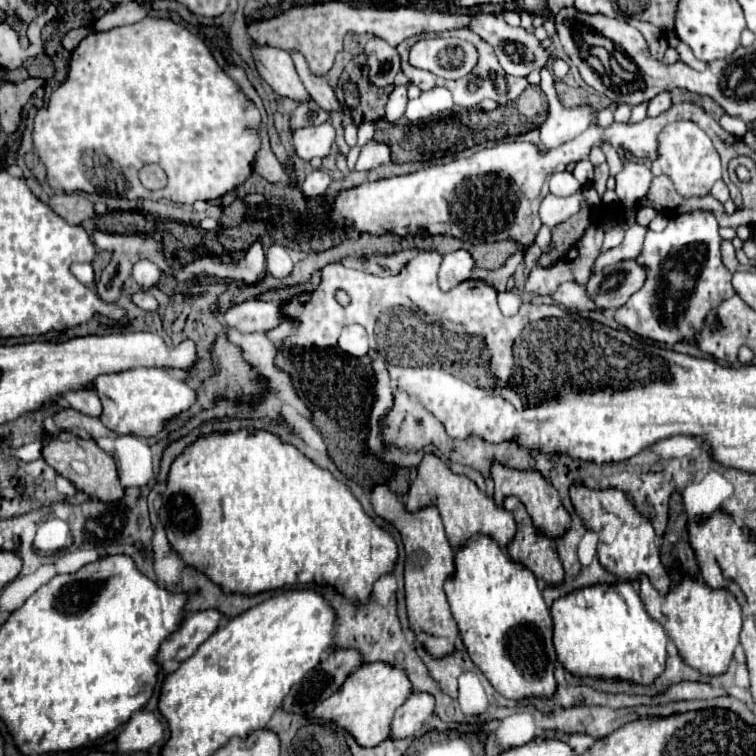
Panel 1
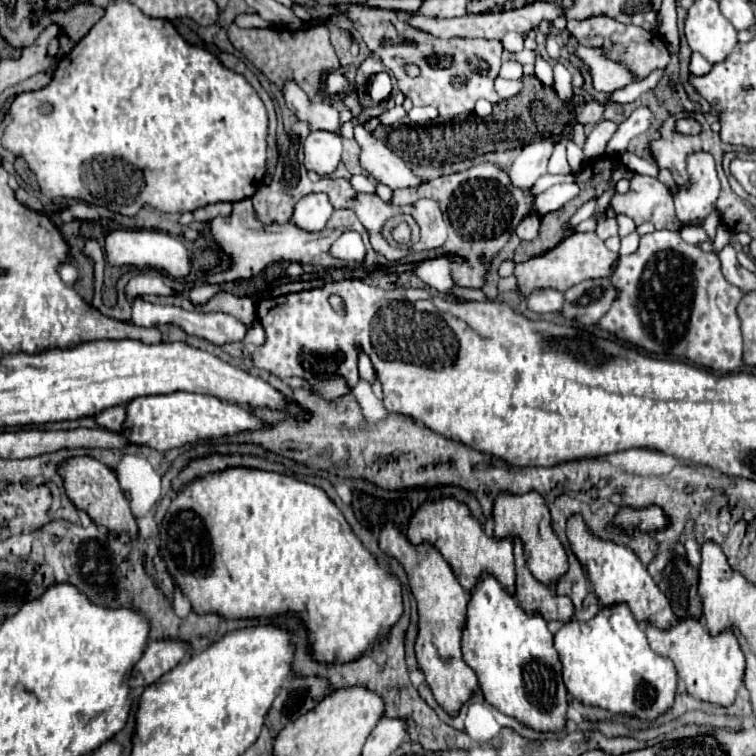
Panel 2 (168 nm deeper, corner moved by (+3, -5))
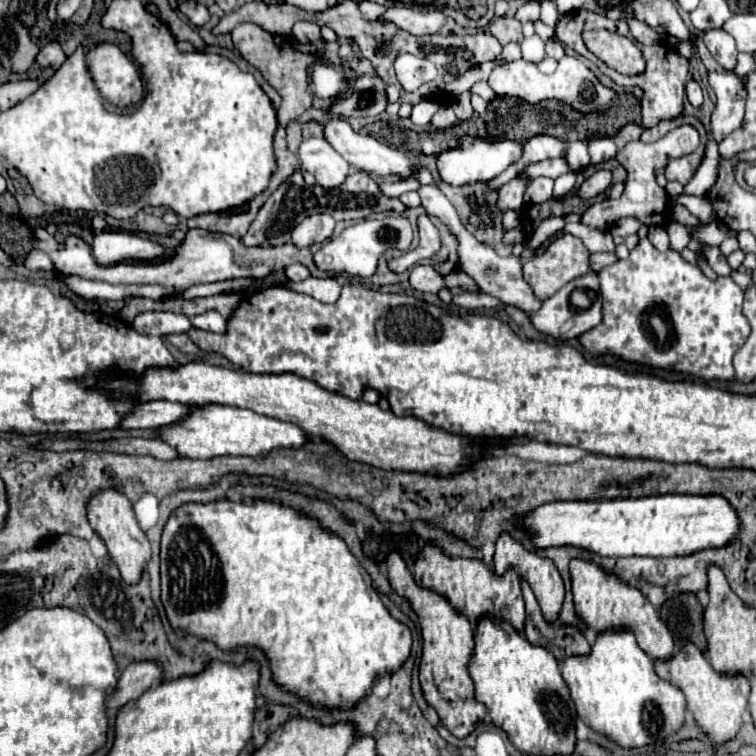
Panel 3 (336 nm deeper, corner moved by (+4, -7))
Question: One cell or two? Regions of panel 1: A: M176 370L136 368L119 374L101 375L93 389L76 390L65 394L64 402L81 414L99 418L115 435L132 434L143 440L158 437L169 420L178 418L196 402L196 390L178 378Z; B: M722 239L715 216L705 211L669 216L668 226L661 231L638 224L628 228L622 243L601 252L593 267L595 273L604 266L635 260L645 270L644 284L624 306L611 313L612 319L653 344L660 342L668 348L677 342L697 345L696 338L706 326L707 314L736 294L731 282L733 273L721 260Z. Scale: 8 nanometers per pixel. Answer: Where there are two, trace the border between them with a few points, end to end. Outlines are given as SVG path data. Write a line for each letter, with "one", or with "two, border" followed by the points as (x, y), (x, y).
A: two, border (92, 389), (102, 404), (102, 411), (99, 417)
B: two, border (647, 229), (640, 251), (635, 259)

